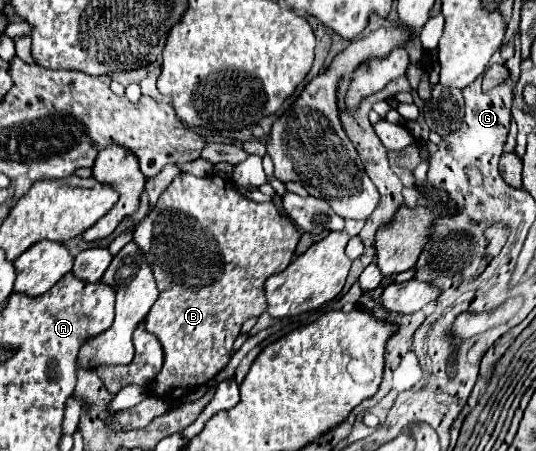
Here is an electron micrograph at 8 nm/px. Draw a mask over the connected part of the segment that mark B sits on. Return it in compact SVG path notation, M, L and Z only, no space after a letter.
M182 173L178 179L174 179L174 183L160 195L156 207L146 215L146 219L136 227L134 231L134 243L142 249L144 257L146 257L146 263L150 265L152 273L154 273L154 279L156 279L156 285L158 285L158 299L156 303L152 305L150 313L146 315L144 319L144 329L154 333L162 347L164 347L164 367L162 371L158 373L156 381L152 383L152 393L158 395L160 399L164 401L172 401L172 399L180 399L180 395L184 395L188 389L192 387L198 387L198 385L204 385L208 383L214 375L218 375L218 371L222 371L228 361L230 361L230 351L232 351L232 343L234 339L240 335L240 327L244 325L244 321L248 321L250 317L260 317L264 311L266 311L266 297L264 297L264 283L270 275L274 273L280 273L282 269L288 267L288 263L292 261L292 255L294 255L294 249L298 245L298 239L300 239L300 233L296 231L294 223L290 223L290 219L286 219L286 215L280 215L280 211L276 209L274 203L254 203L254 201L248 201L246 197L242 197L230 181L224 181L222 177L218 175L212 175L212 177L194 177L190 173Z

